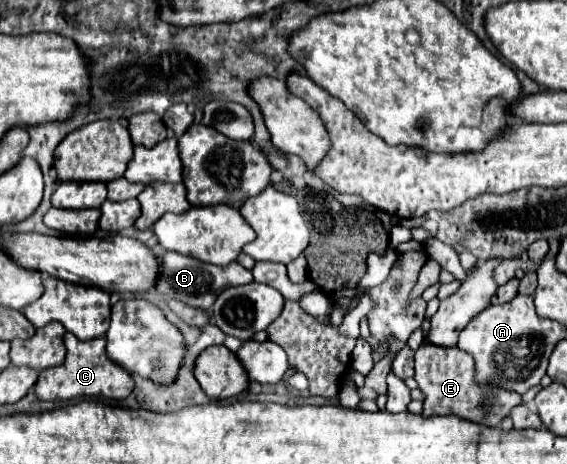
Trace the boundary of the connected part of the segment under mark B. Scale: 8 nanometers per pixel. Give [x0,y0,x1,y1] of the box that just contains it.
[157,251,253,311]

